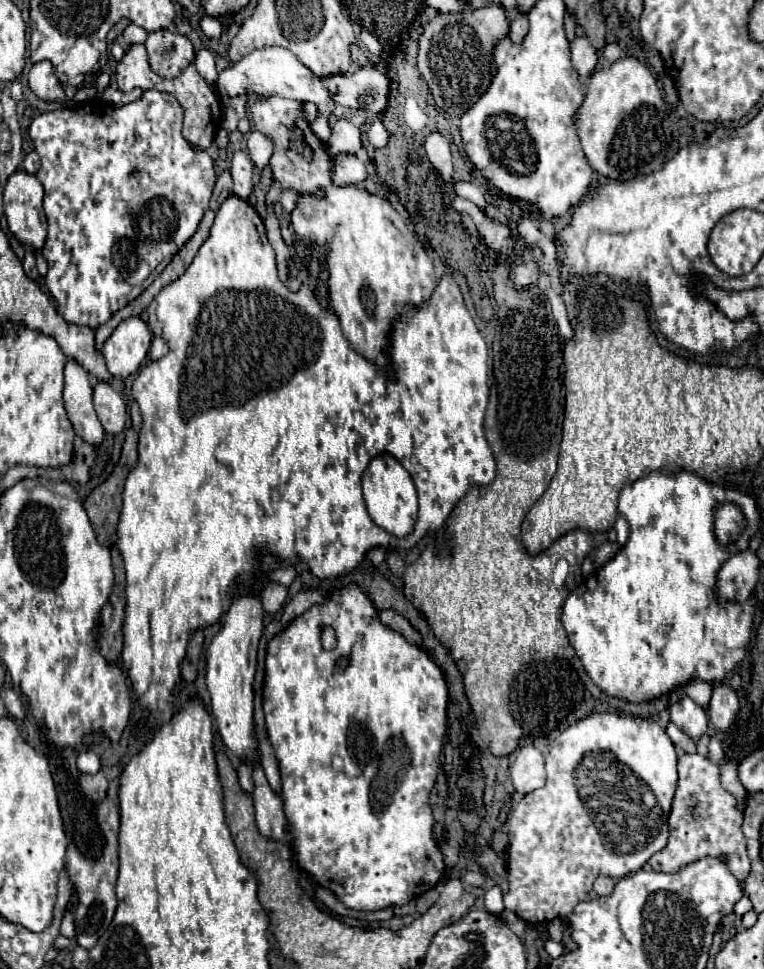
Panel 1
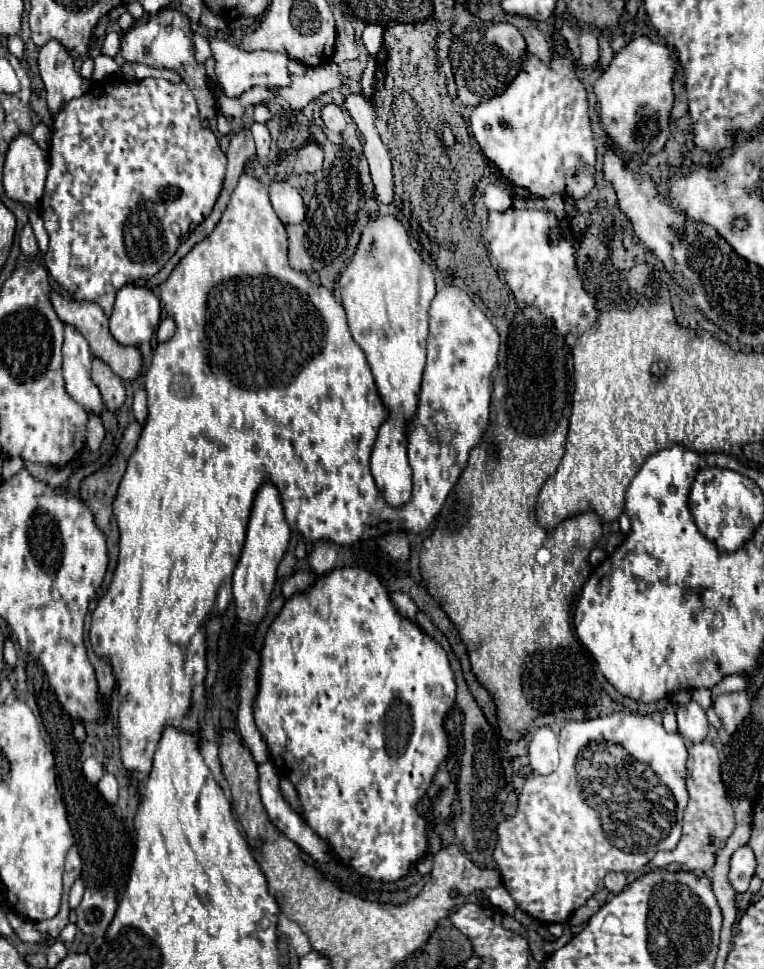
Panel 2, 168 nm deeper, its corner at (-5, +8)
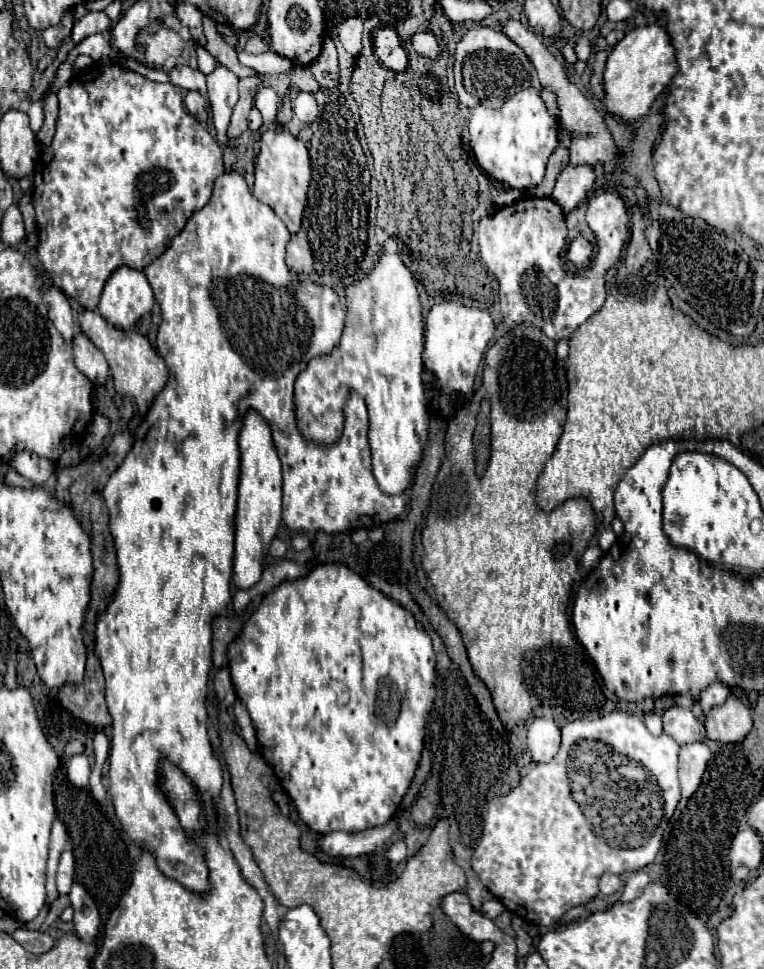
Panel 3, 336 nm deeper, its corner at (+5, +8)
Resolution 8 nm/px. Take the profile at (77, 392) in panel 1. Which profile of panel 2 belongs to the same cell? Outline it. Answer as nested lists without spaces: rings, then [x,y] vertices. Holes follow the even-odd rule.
[[[65,325],[65,343],[63,343],[63,379],[67,393],[83,405],[89,415],[101,415],[103,401],[97,385],[91,381],[91,353],[85,337]]]

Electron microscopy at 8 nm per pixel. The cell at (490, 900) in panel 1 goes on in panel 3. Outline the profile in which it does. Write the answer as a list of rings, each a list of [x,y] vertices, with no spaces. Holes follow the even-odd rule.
[[[483,901],[483,905],[481,905],[481,913],[489,919],[499,917],[501,911],[503,911],[503,905],[499,901]]]

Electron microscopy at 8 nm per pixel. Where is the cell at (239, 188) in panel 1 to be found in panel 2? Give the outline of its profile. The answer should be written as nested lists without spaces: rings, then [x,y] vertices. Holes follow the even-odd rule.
[[[253,123],[251,127],[251,133],[253,133],[253,139],[255,139],[255,157],[251,161],[247,161],[247,167],[255,167],[257,159],[263,159],[269,155],[269,147],[271,147],[271,135],[267,131],[267,127],[263,123]]]

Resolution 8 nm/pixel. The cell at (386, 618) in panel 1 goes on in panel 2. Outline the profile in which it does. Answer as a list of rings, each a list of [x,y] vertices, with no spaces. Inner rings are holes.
[[[401,591],[391,593],[391,601],[393,601],[393,605],[395,605],[395,609],[397,609],[397,613],[399,613],[401,617],[407,617],[407,619],[415,621],[419,609],[417,609],[417,605],[415,605],[405,593],[401,593]]]

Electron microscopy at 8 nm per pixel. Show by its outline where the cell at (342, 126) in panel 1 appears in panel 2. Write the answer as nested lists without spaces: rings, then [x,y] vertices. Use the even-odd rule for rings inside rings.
[[[325,105],[321,111],[321,119],[325,123],[327,129],[341,133],[347,127],[347,115],[343,113],[343,109],[339,105]]]

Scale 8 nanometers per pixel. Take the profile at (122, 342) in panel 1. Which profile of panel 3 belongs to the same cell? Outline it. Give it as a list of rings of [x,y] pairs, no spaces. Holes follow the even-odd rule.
[[[121,265],[109,275],[97,307],[101,317],[113,327],[131,329],[141,315],[151,313],[153,303],[153,289],[145,273],[141,269]]]

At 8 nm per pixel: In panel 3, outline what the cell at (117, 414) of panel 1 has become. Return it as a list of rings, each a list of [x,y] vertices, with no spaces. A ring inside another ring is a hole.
[[[77,333],[71,343],[73,343],[73,357],[77,369],[83,371],[91,381],[105,383],[109,375],[109,365],[103,353],[91,343],[91,339],[85,333]]]

